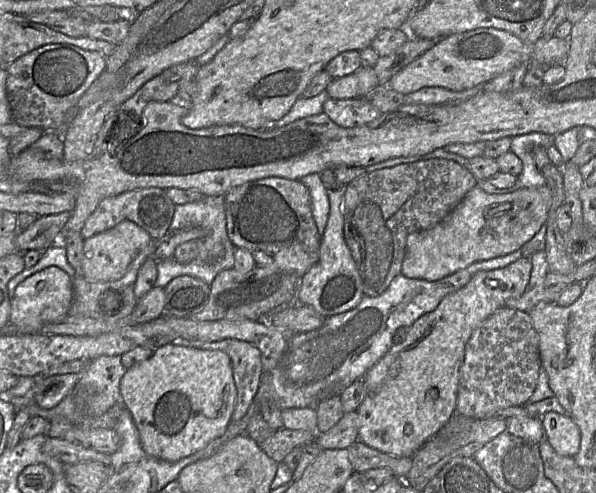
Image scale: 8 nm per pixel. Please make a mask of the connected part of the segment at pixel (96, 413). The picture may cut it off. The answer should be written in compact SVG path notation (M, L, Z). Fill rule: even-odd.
M100 356L89 362L80 374L79 380L72 390L57 406L51 409L39 409L30 406L30 412L36 412L51 421L53 418L64 418L72 425L113 429L124 407L121 402L120 382L124 376L124 368L119 356Z

